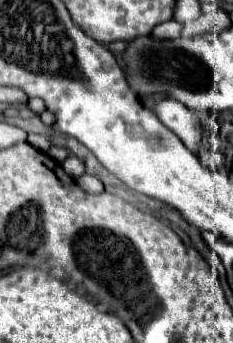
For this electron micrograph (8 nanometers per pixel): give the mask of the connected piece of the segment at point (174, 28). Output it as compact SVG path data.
M172 20L168 26L166 24L158 24L152 30L152 36L160 38L160 40L174 40L174 38L180 36L180 32L182 32L182 24L178 24L176 20Z

